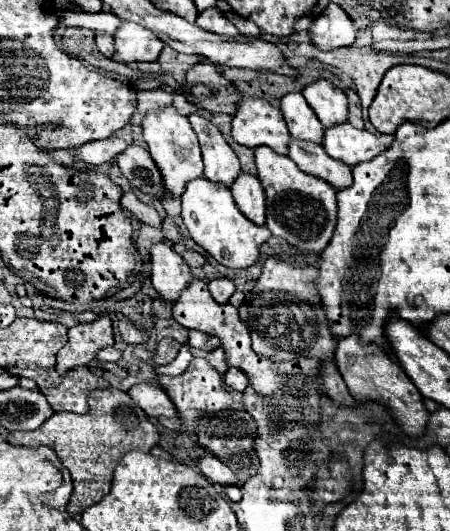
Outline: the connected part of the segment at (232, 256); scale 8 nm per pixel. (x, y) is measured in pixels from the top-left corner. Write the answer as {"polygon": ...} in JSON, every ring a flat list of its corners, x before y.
{"polygon":[[204,176,194,178,186,184,182,194,182,218,192,240,228,268,246,268,254,264,260,258,258,246,272,236,266,226,254,224,238,210,226,184,212,182]]}

